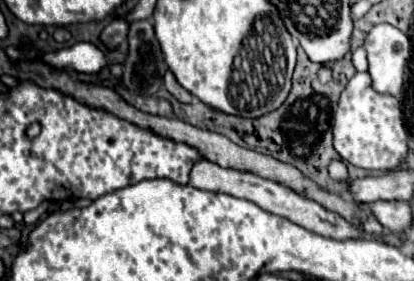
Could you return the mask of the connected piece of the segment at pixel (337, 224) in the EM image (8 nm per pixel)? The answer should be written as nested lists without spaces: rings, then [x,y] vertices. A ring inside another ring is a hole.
[[[203,159],[201,163],[197,163],[193,167],[189,185],[197,187],[197,189],[203,189],[203,191],[217,191],[217,193],[227,193],[227,195],[233,195],[233,197],[241,197],[241,199],[253,201],[261,209],[265,209],[269,213],[275,213],[275,215],[281,215],[281,217],[287,217],[289,221],[293,221],[293,223],[297,223],[297,225],[301,225],[301,227],[305,227],[305,229],[309,229],[313,233],[319,233],[323,237],[331,237],[331,239],[339,239],[339,241],[341,239],[363,237],[363,231],[357,225],[351,225],[339,213],[333,213],[333,211],[325,209],[317,201],[305,199],[303,195],[291,191],[289,187],[279,185],[279,183],[269,181],[269,179],[263,179],[263,177],[257,177],[253,173],[247,173],[247,171],[223,169],[217,163],[211,163],[207,159]]]

